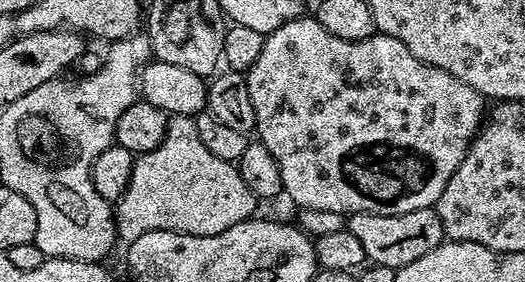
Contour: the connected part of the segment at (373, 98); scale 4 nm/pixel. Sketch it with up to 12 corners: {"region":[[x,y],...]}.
{"region":[[317,18],[245,72],[299,208],[434,207],[484,96]]}

